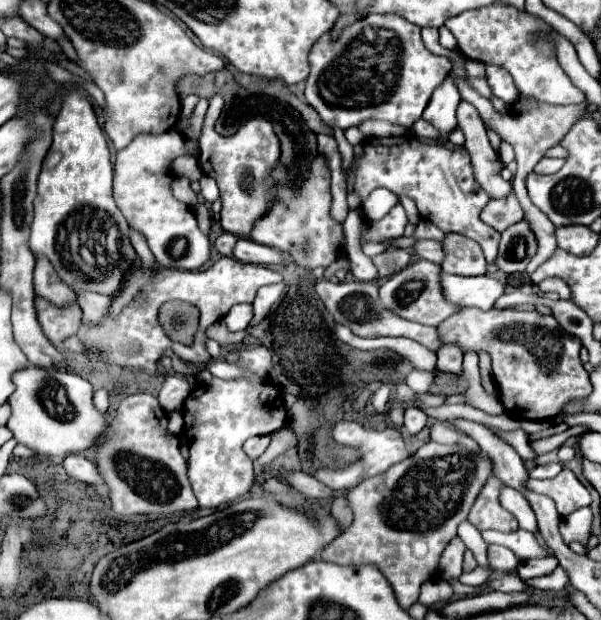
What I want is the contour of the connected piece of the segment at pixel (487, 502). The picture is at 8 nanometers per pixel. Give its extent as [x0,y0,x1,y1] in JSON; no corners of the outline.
[469,479,517,533]

